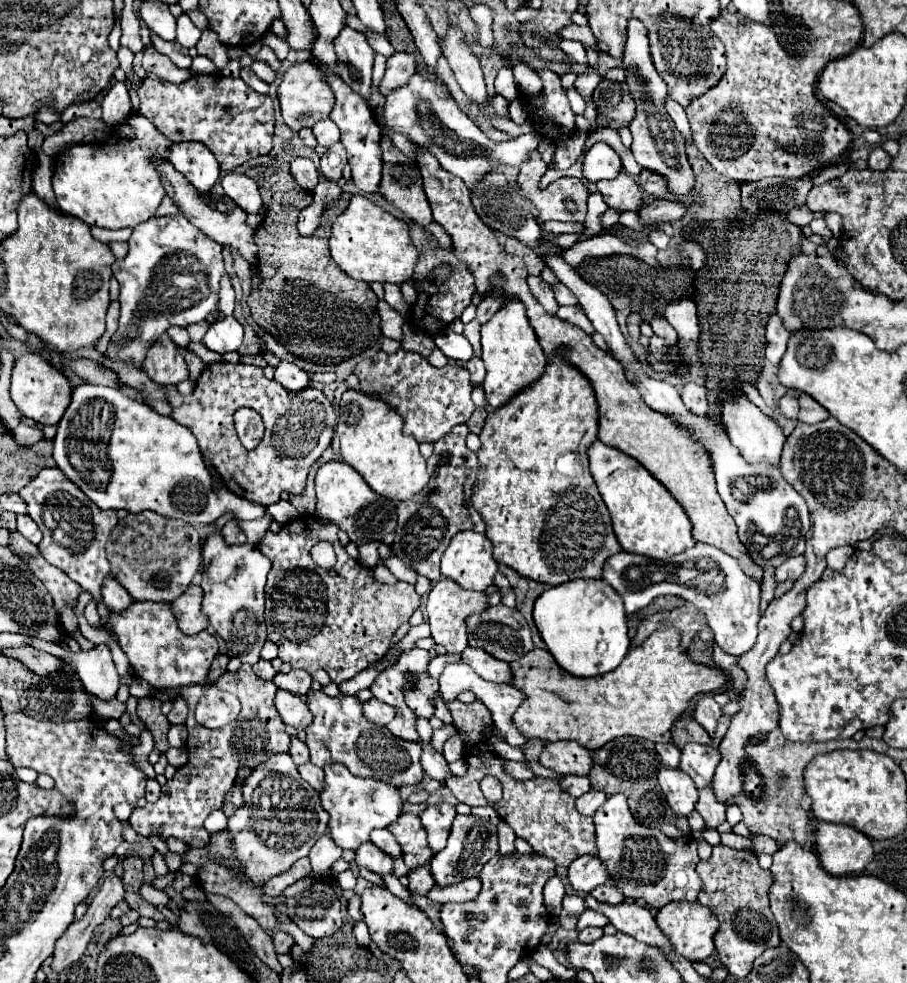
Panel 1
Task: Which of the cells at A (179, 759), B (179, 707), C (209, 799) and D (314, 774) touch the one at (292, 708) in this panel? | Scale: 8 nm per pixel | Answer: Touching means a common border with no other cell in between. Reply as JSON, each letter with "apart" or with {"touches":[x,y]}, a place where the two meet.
{"A":"apart","B":"apart","C":{"touches":[276,708]},"D":"apart"}

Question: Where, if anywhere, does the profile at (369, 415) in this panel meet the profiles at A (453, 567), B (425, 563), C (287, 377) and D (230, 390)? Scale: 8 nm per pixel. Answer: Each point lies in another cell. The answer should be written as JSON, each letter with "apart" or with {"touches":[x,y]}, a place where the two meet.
{"A":"apart","B":{"touches":[422,487]},"C":"apart","D":{"touches":[335,422]}}

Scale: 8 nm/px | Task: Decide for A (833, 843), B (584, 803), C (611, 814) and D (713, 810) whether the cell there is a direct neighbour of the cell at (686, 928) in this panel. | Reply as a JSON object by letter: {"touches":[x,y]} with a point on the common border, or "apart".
{"A":"apart","B":"apart","C":{"touches":[676,901]},"D":"apart"}

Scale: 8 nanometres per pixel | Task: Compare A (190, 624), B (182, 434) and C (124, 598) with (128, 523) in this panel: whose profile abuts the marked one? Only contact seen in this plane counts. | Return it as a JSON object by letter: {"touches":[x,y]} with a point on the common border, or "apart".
{"A":{"touches":[181,594]},"B":{"touches":[163,516]},"C":{"touches":[122,586]}}

